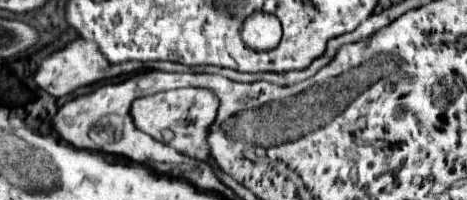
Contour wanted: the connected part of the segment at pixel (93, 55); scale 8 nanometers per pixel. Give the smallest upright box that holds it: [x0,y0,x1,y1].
[35,39,131,97]

